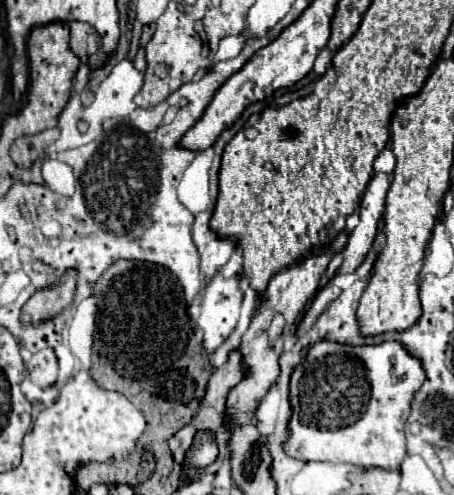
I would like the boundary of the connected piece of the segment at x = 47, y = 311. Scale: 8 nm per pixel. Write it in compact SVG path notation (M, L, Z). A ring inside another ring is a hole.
M66 271L66 275L60 275L54 287L38 289L22 307L22 311L32 317L32 323L46 317L54 317L56 313L62 311L62 307L72 303L74 293L76 293L76 275L74 271Z

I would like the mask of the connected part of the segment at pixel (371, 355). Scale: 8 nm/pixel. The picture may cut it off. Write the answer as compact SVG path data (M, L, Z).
M320 339L312 345L308 345L302 351L302 361L294 367L292 375L290 375L290 405L292 405L292 417L288 421L288 437L282 441L282 449L286 455L300 459L300 461L328 461L328 463L352 463L358 467L382 467L382 469L398 469L404 455L406 455L406 437L404 437L404 425L406 419L410 415L410 403L418 391L418 387L422 387L426 379L426 373L422 369L422 361L414 355L410 355L410 351L406 351L406 347L398 341L382 341L378 345L346 345L346 343L336 343L330 339Z

